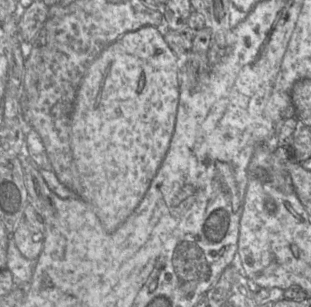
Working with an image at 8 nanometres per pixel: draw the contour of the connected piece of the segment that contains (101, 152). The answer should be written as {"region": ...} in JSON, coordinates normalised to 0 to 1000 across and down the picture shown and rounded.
{"region":[[[502,85],[402,107],[286,212],[232,375],[238,629],[296,671],[341,756],[370,756],[469,635],[543,485],[576,316],[569,186]]]}

